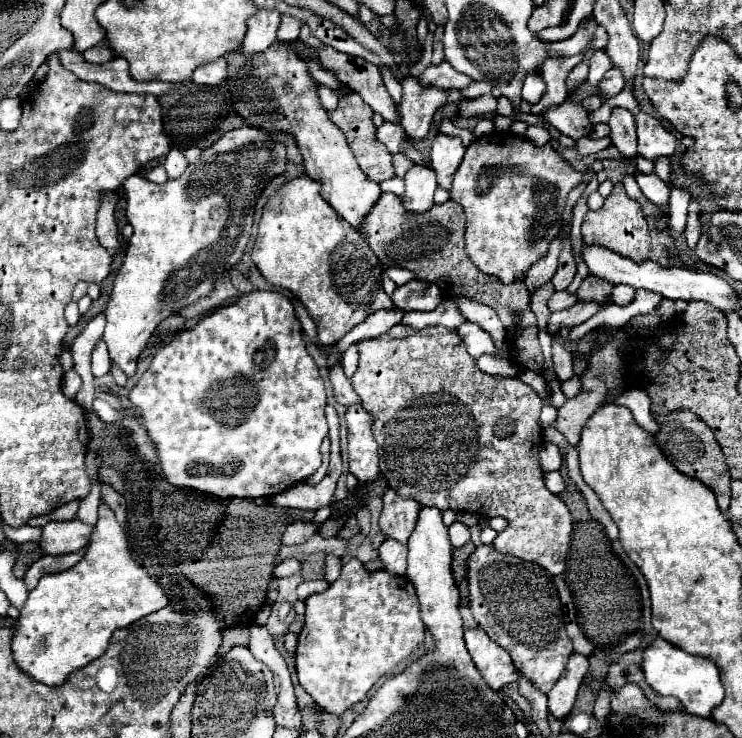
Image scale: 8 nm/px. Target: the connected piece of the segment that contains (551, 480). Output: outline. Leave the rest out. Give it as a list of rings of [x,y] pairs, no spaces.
[[[547,472],[545,474],[545,484],[547,484],[547,488],[551,492],[553,490],[565,490],[565,482],[563,482],[563,478],[561,478],[559,472]]]

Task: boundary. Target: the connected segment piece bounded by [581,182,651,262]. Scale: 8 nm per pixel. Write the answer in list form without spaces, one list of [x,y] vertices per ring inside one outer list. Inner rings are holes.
[[[615,184],[613,192],[605,198],[605,204],[597,212],[587,212],[583,226],[581,226],[585,242],[597,242],[599,246],[605,246],[621,256],[633,258],[635,262],[647,260],[651,252],[651,238],[649,238],[649,228],[643,218],[643,210],[637,200],[629,198],[623,184]]]

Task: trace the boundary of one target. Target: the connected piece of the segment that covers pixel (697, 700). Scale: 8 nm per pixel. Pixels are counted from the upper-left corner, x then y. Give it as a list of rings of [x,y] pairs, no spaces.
[[[657,638],[649,648],[645,648],[643,664],[647,684],[661,696],[675,696],[683,710],[701,718],[711,718],[713,708],[717,708],[725,698],[725,688],[719,678],[719,668],[715,662],[703,656],[691,656],[683,652],[681,648],[665,642],[663,638]]]

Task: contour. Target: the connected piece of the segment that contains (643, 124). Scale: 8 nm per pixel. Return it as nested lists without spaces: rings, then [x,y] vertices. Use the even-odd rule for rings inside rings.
[[[639,112],[635,114],[635,126],[639,138],[639,154],[647,160],[657,160],[661,156],[669,158],[675,152],[675,136],[667,132],[655,116]]]

